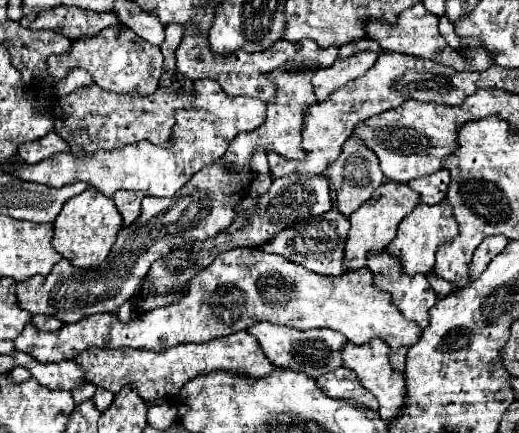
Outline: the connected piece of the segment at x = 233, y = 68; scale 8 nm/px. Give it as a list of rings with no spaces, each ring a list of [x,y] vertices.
[[[192,22],[184,30],[184,38],[176,50],[178,72],[190,80],[198,80],[198,78],[216,80],[228,96],[254,96],[254,98],[268,102],[274,96],[274,84],[268,80],[266,74],[272,72],[274,68],[282,66],[284,62],[300,62],[300,64],[316,62],[320,68],[324,68],[324,66],[330,66],[338,58],[338,48],[324,48],[322,50],[314,40],[300,40],[300,42],[278,40],[276,44],[272,44],[272,48],[266,48],[266,50],[254,52],[254,54],[248,54],[244,50],[236,50],[230,56],[228,54],[226,56],[214,54],[210,50],[208,38],[202,36],[196,28],[198,26]]]

